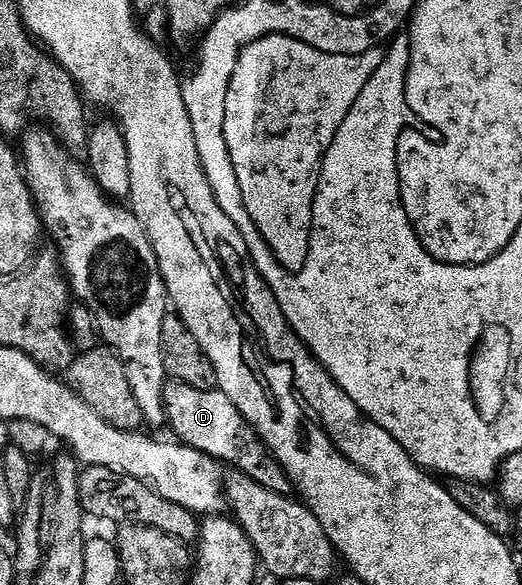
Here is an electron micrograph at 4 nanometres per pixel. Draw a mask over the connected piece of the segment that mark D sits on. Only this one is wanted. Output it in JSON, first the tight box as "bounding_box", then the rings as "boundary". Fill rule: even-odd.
{"bounding_box":[162,380,295,497],"boundary":[[[167,380],[162,410],[166,412],[168,429],[175,433],[173,436],[181,444],[192,447],[219,463],[225,463],[227,466],[230,464],[231,470],[248,475],[256,483],[260,483],[260,487],[276,495],[290,497],[295,492],[284,467],[260,439],[258,432],[250,426],[248,419],[240,415],[236,403],[232,403],[232,399],[228,399],[228,395],[224,395],[221,389],[200,391],[196,387],[188,387],[188,383]]]}

